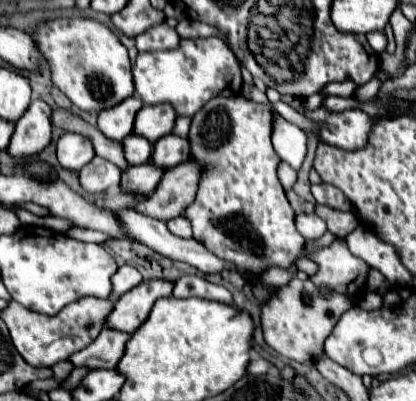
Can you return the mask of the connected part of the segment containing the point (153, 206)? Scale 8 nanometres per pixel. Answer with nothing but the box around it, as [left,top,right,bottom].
[135,160,201,220]

